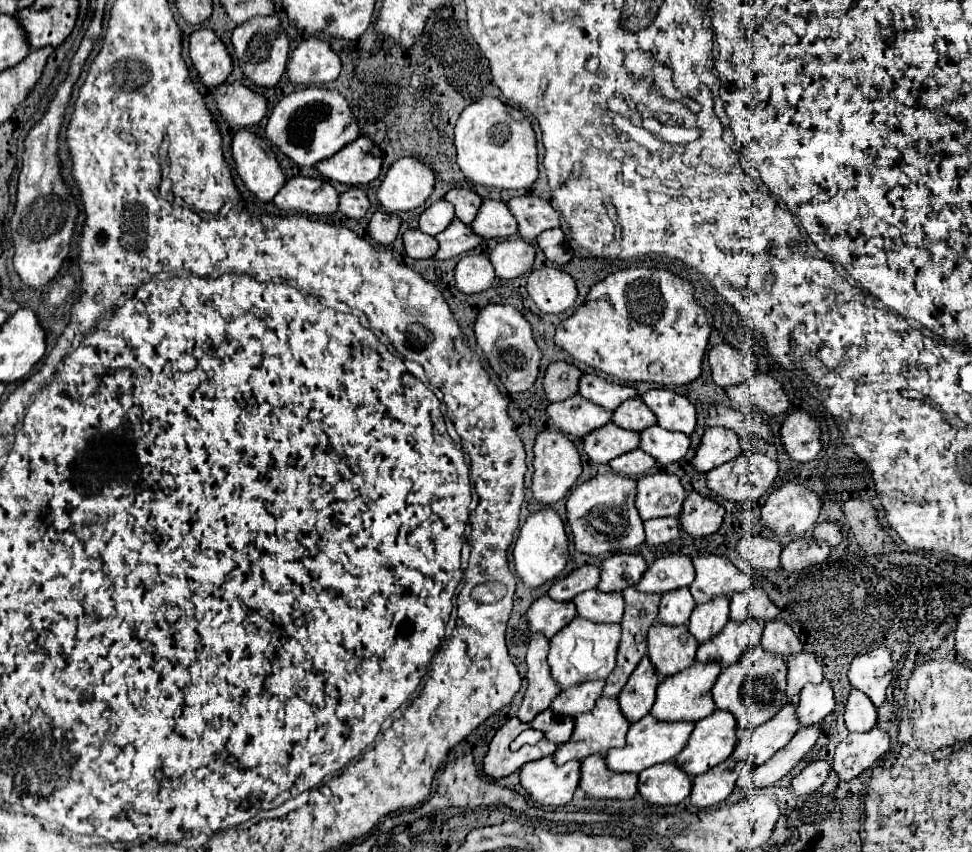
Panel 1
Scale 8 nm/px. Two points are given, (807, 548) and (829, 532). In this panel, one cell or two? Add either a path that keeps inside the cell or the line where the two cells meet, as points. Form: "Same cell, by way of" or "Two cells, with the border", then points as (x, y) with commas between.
Two cells, with the border (812, 536), (813, 538), (816, 538), (819, 542), (827, 542), (827, 544), (831, 545), (831, 548)

